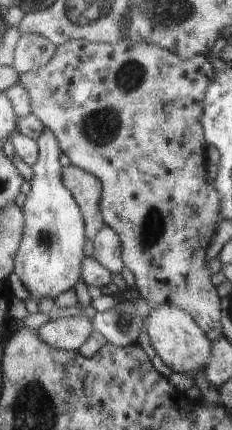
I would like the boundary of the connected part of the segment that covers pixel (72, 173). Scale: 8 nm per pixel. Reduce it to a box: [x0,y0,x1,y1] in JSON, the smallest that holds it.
[63,164,104,240]

